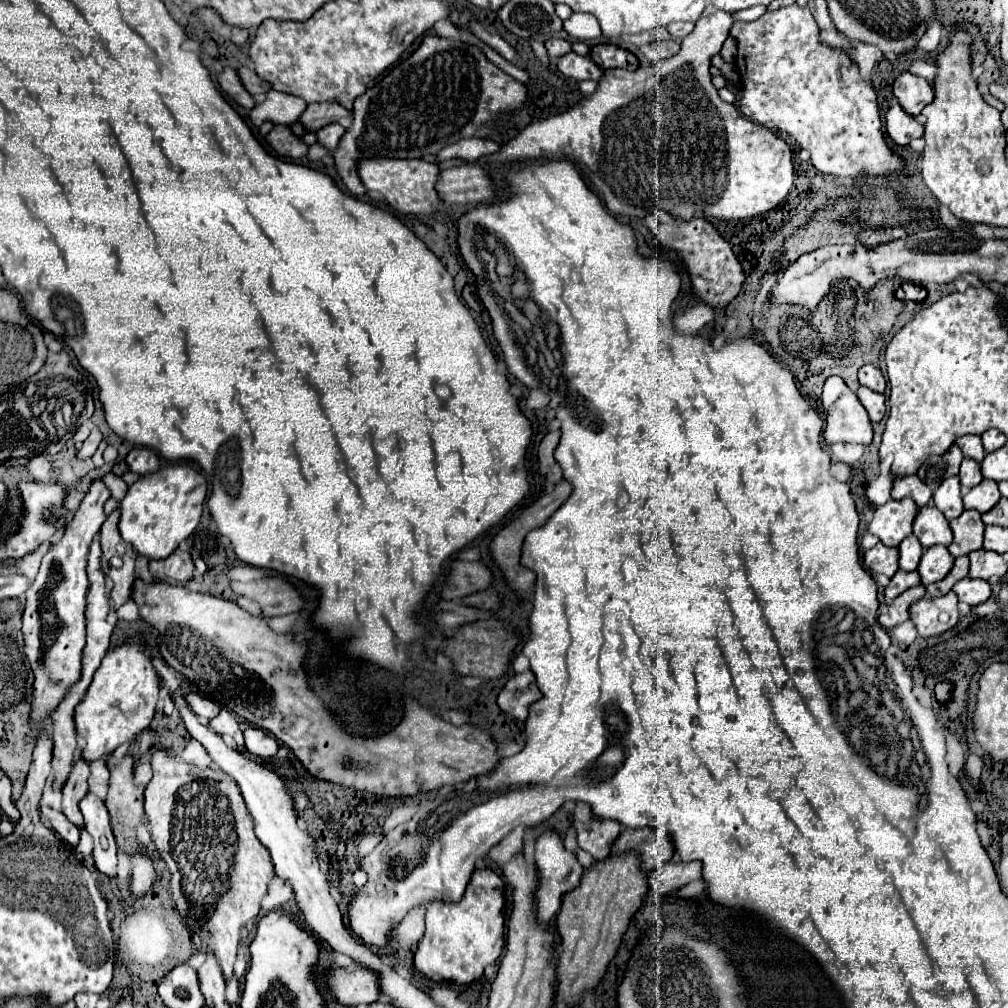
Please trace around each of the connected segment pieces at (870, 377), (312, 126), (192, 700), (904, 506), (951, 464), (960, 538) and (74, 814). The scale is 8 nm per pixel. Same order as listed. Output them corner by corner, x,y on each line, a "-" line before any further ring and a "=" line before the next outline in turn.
871,364
861,366
859,368
859,382
863,386
871,388
873,392
879,392
879,394
885,392
885,378
883,378
883,374
881,374
881,370
877,366
871,366
=
335,100
315,102
315,104
307,106
307,110
301,114
299,122
305,124
305,128
309,128
311,132
317,132
321,126
337,122
339,118
345,118
345,116
351,116
351,114
353,114
351,110
341,108
341,104
335,104
=
191,692
191,694
185,696
185,700
187,700
187,704
191,706
191,710
193,710
197,716
203,716
203,718
209,718
209,720
211,720
211,718
215,718
215,716
221,712
219,704
215,704
213,700
209,700
209,698
201,696
201,694
=
887,500
875,510
869,530
885,544
899,546
903,538
913,534
913,520
917,516
917,504
913,500
=
953,444
943,456
929,456
923,466
919,468
917,476
931,488
935,490
945,478
955,476
959,472
963,460
963,452
957,444
=
965,510
959,518
951,520
953,530
953,544
949,546
949,552
957,556
967,556
973,550
983,548
983,532
985,524
981,520
981,514
977,510
=
77,760
73,766
73,772
69,774
65,788
63,788
63,814
77,824
77,828
83,828
83,814
79,810
79,800
87,794
89,786
87,786
87,778
89,778
89,766
83,760

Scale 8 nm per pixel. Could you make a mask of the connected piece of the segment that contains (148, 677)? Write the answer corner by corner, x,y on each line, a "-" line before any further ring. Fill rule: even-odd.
131,638
127,644
107,652
91,686
87,688
87,694
75,708
77,736
85,740
79,756
93,762
109,756
123,744
133,744
137,734
151,724
157,700
159,676
155,674
151,660
145,656
141,638

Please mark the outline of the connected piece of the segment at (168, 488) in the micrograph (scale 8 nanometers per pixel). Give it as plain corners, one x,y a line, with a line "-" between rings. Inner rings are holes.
133,448
127,454
125,462
129,470
139,474
141,478
133,486
129,486
129,492
121,502
121,538
129,542
137,554
147,556
149,560
163,560
171,556
199,524
201,504
207,496
207,480
189,464
169,464
159,470
159,456
147,448

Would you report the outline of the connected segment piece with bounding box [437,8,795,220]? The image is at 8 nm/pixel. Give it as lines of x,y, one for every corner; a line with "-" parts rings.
705,8
695,24
695,30
683,38
675,56
659,60
657,64
641,66
635,72
605,70
597,90
577,100
565,112
525,126
515,138
511,138
501,146
499,152
491,156
483,156
477,162
443,170
437,184
439,196
447,204
489,204
497,194
489,172
491,164
527,160
533,158
531,154
557,154
571,156
571,162
581,168
587,164
587,180
603,196
607,210
613,214
645,218
651,206
651,210
663,212
675,220
691,220
697,216
697,198
699,216
703,218
749,220
773,210
779,202
785,200
793,186
793,152
789,144
775,132
755,124
753,120
747,120
737,106
723,102
709,74
711,56
719,54
725,38
729,36
731,24
733,20
729,12

